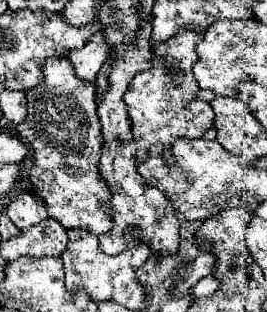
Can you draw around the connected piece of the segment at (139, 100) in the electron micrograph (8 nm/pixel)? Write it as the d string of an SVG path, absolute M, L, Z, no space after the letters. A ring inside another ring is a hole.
M185 30L185 34L177 34L173 42L167 42L165 46L157 46L153 56L153 70L147 70L145 74L137 74L133 82L129 84L129 90L125 92L125 102L129 106L129 118L133 122L133 136L137 138L137 158L143 162L145 152L149 146L161 144L165 148L165 154L169 154L169 146L175 138L187 136L187 138L199 138L205 134L207 128L213 126L213 108L197 100L197 80L193 78L191 64L197 60L195 46L201 42L201 34L193 34L193 30ZM165 56L169 56L169 62L173 62L175 68L181 68L183 76L171 76L165 72Z

